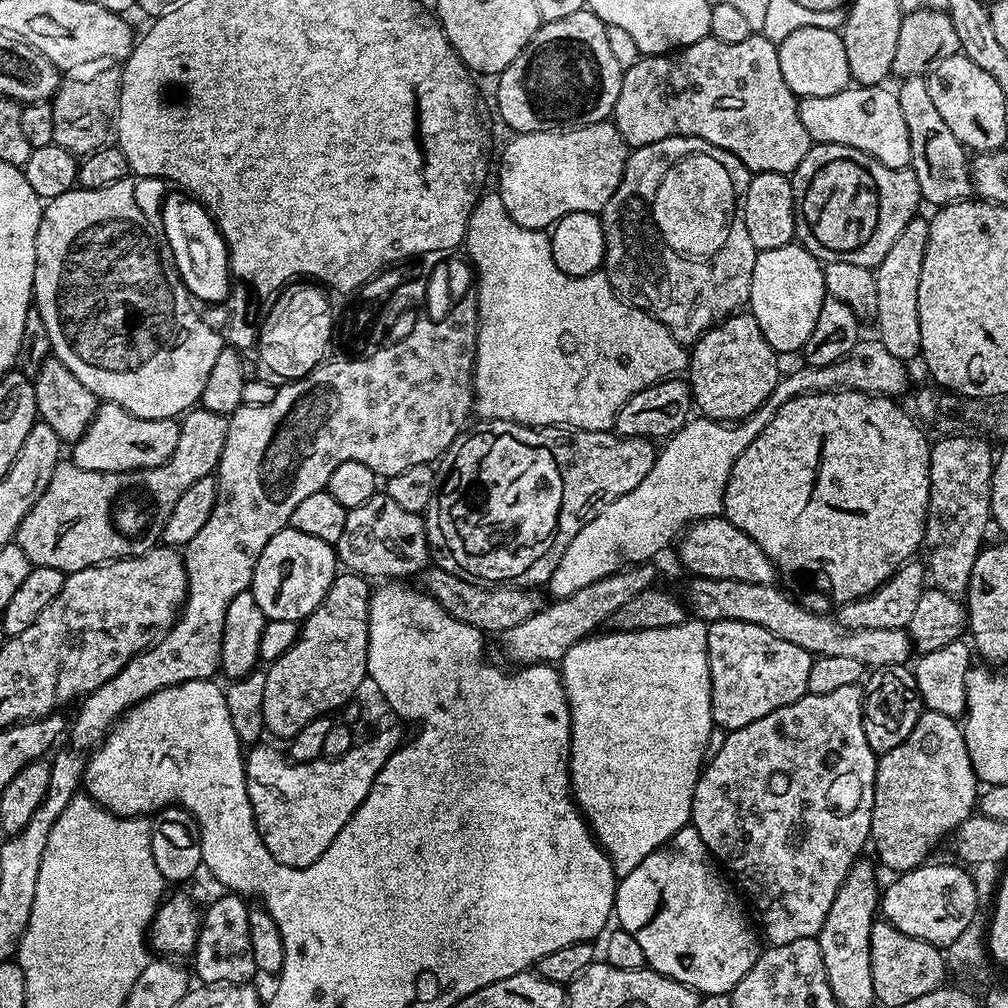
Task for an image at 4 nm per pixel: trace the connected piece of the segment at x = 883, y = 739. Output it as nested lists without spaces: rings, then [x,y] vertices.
[[[891,664],[871,669],[864,690],[864,713],[862,726],[866,730],[866,742],[872,751],[883,754],[894,750],[914,730],[921,712],[925,711],[924,701],[920,699],[916,673],[908,664]]]

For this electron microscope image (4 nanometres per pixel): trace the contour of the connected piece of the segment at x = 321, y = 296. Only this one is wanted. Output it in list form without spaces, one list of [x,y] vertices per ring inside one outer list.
[[[296,282],[285,287],[271,301],[272,309],[269,312],[267,309],[258,328],[258,349],[261,362],[273,372],[273,377],[281,376],[279,379],[284,382],[301,380],[329,355],[328,343],[332,340],[332,332],[334,336],[334,308],[328,305],[327,294],[315,283]]]

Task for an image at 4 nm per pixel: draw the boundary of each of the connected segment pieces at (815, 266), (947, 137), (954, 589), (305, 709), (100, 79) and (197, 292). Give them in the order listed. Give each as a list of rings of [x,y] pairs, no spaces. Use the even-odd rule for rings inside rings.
[[[800,242],[778,246],[765,252],[757,251],[756,254],[748,304],[766,342],[770,342],[770,346],[778,354],[799,353],[806,338],[810,338],[810,330],[814,330],[814,322],[818,322],[818,310],[822,310],[826,295],[824,269],[821,261],[811,254],[813,255]]]
[[[906,76],[895,89],[898,106],[902,106],[902,118],[910,134],[910,154],[912,173],[918,178],[920,195],[932,206],[953,204],[969,199],[973,195],[970,156],[963,144],[954,138],[950,126],[942,122],[942,114],[934,107],[930,98],[930,86],[924,76]]]
[[[957,434],[937,439],[930,448],[930,490],[928,491],[928,517],[924,519],[923,543],[926,552],[928,548],[926,572],[930,577],[931,587],[940,588],[955,597],[967,593],[970,570],[974,570],[974,562],[985,543],[984,531],[987,530],[988,524],[990,528],[994,467],[994,448],[992,452],[991,446],[993,447],[987,439],[977,438],[972,434]]]
[[[347,570],[341,571],[332,580],[330,590],[326,590],[326,598],[322,598],[322,602],[319,604],[311,614],[308,615],[308,619],[303,621],[300,636],[294,642],[294,646],[290,650],[286,650],[286,654],[282,654],[282,658],[271,661],[266,668],[266,690],[262,694],[262,718],[264,719],[265,729],[269,733],[272,732],[276,736],[281,736],[284,742],[291,740],[294,734],[298,734],[298,730],[302,730],[302,726],[306,726],[306,722],[310,722],[314,718],[319,716],[327,716],[335,713],[336,711],[343,709],[344,705],[349,703],[353,699],[352,696],[360,688],[360,683],[366,680],[368,676],[368,601],[370,599],[370,587],[368,588],[369,581],[365,577],[350,572]]]
[[[104,66],[101,72],[93,74],[89,80],[65,79],[56,89],[50,103],[54,110],[53,144],[70,150],[73,156],[83,158],[96,148],[105,147],[107,138],[116,123],[116,113],[120,110],[120,73],[116,66]]]
[[[168,194],[164,197],[162,221],[172,260],[180,271],[179,279],[188,287],[189,293],[197,301],[227,301],[230,295],[230,269],[228,266],[228,246],[220,229],[212,223],[208,209],[199,200],[188,194]]]

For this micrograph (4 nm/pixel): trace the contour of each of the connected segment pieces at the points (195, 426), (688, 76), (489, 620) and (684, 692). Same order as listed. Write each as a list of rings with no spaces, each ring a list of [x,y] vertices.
[[[196,406],[183,413],[179,421],[180,433],[174,454],[157,468],[135,468],[133,472],[99,472],[82,470],[71,462],[57,464],[50,478],[50,486],[34,502],[34,506],[22,518],[16,528],[14,543],[30,558],[33,566],[50,566],[65,574],[86,570],[95,564],[106,564],[109,560],[124,560],[128,556],[141,556],[161,543],[160,535],[174,510],[174,502],[198,482],[198,478],[213,475],[220,465],[222,446],[226,446],[228,417],[214,414],[214,410]]]
[[[753,34],[750,38],[746,38],[746,42],[718,42],[711,38],[705,38],[663,56],[641,56],[638,62],[634,62],[634,66],[624,69],[622,90],[618,90],[618,102],[614,106],[610,120],[616,125],[618,134],[622,134],[624,143],[628,145],[629,149],[650,146],[650,142],[662,142],[671,136],[697,136],[734,154],[734,158],[743,162],[749,173],[752,174],[758,172],[791,174],[806,158],[809,148],[814,143],[806,134],[806,126],[802,126],[798,97],[792,93],[790,86],[786,86],[786,78],[782,78],[782,66],[778,66],[778,47],[761,34]]]
[[[429,566],[422,573],[423,591],[440,603],[458,622],[466,622],[485,634],[499,634],[510,630],[510,626],[518,626],[518,622],[526,622],[534,613],[544,607],[546,600],[537,589],[514,588],[511,586],[489,586],[483,582],[464,580],[458,574],[450,574],[446,570]]]
[[[695,618],[683,620],[678,627],[666,626],[666,630],[641,632],[608,630],[603,634],[593,634],[586,640],[579,640],[574,646],[570,646],[570,650],[566,650],[563,660],[559,661],[558,667],[560,676],[564,679],[572,723],[572,754],[568,762],[568,771],[572,774],[572,796],[576,807],[584,813],[584,819],[588,821],[592,835],[610,858],[617,877],[623,878],[626,874],[630,874],[630,870],[642,866],[642,862],[646,862],[646,858],[650,858],[650,854],[654,854],[654,850],[661,848],[671,836],[678,834],[678,830],[689,827],[694,790],[706,763],[706,753],[709,751],[708,739],[711,738],[712,732],[714,733],[707,637],[708,624]]]

